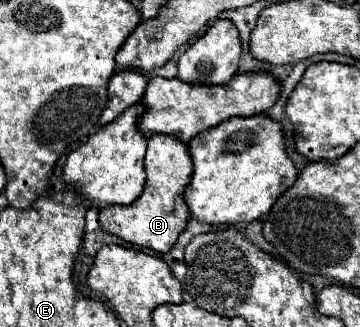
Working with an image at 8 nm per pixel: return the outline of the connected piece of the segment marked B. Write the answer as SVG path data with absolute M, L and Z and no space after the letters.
M151 135L145 157L145 171L147 171L147 183L141 197L127 207L111 205L107 209L101 209L99 225L103 231L117 235L131 245L167 253L175 245L179 233L187 227L187 221L191 219L183 197L185 185L189 185L193 175L193 163L187 143L169 135Z

